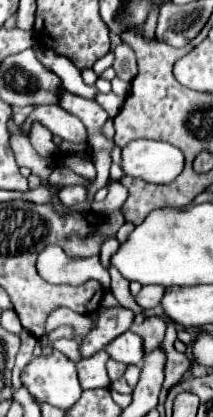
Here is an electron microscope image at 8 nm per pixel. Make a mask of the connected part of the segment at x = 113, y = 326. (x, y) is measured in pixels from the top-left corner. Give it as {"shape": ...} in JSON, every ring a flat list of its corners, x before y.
{"shape":[[112,307,110,311,98,309,96,325,90,329,90,333,80,343,82,359,92,357,100,349,104,349,106,343,110,343,112,339,116,339,118,335,128,331,132,321,134,321,134,313,126,307]]}

